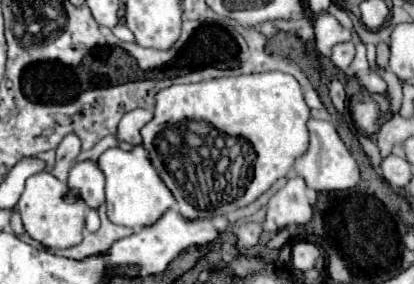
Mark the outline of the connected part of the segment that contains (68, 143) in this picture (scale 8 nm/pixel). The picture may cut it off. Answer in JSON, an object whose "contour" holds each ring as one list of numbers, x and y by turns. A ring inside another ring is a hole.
{"contour":[[74,133,66,135,56,149,56,167,52,169,52,175,60,181,66,181,68,171,74,165,74,159,78,153,80,153,80,139]]}

